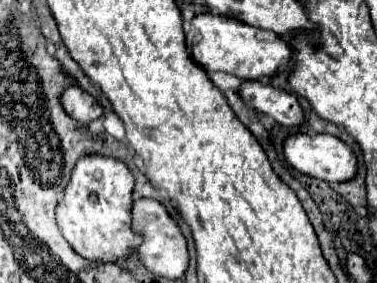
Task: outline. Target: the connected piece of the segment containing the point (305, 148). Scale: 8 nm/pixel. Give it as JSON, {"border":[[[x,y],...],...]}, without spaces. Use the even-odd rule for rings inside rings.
{"border":[[[296,133],[284,141],[286,161],[300,173],[320,177],[324,181],[348,181],[356,173],[356,157],[352,149],[334,135],[324,133]]]}

